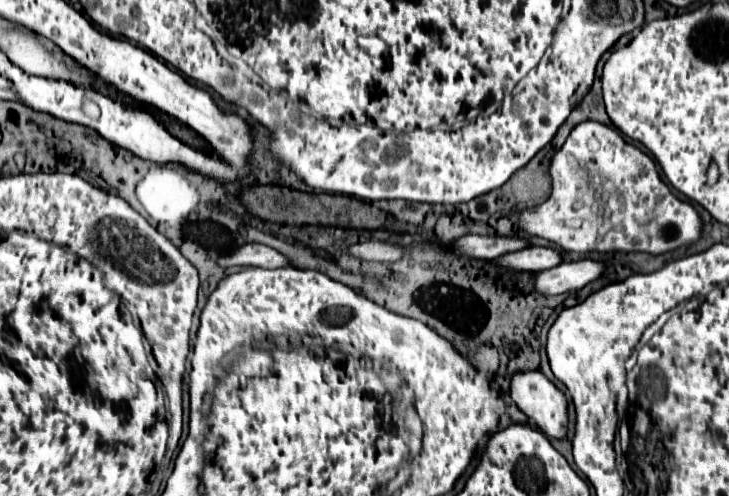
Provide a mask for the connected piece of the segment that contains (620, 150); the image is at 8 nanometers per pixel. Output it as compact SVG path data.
M582 122L578 124L572 134L568 136L566 144L554 154L552 158L552 164L550 164L550 176L552 176L552 182L554 182L554 188L552 188L552 196L532 208L532 210L526 210L520 214L520 226L532 234L532 236L540 236L540 238L546 238L550 242L554 242L556 246L560 246L564 252L592 252L592 250L598 250L598 252L648 252L648 254L662 254L662 252L668 252L668 250L676 250L678 246L682 244L690 244L690 242L696 242L700 238L700 232L702 232L702 220L698 216L698 212L688 204L688 202L682 202L678 200L670 190L668 186L660 180L658 176L658 170L656 170L656 164L652 162L652 158L648 154L644 154L642 150L638 150L636 146L628 144L618 130L614 128L608 128L600 122Z

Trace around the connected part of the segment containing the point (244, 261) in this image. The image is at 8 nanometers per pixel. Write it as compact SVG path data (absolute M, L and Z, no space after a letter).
M244 244L236 250L232 250L232 254L224 256L224 264L226 266L262 266L262 268L278 268L284 264L290 264L290 260L286 256L282 256L280 252L276 252L270 246L264 244Z

